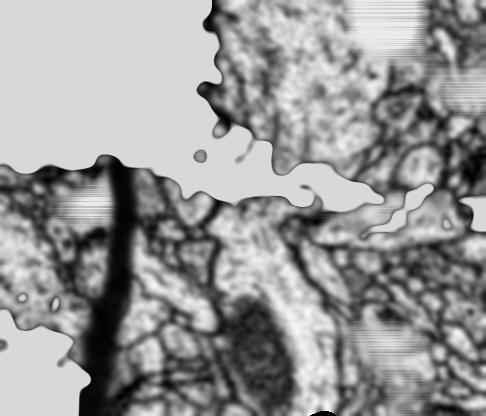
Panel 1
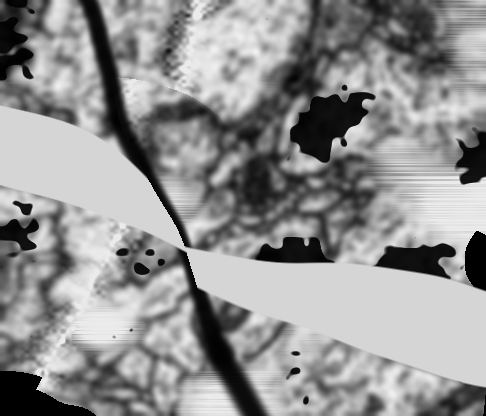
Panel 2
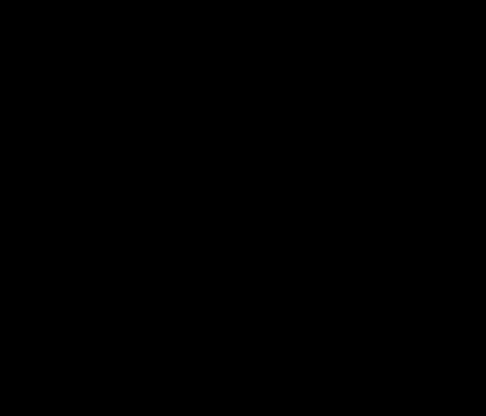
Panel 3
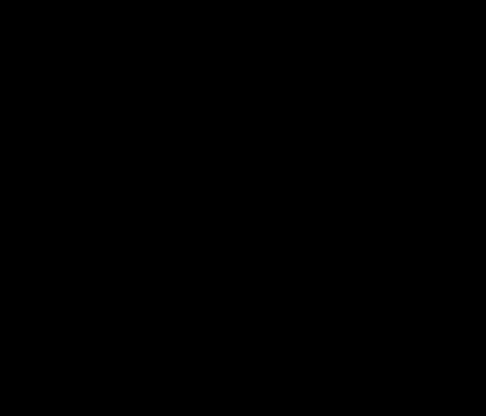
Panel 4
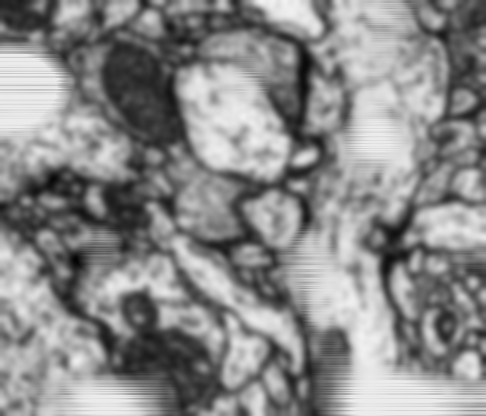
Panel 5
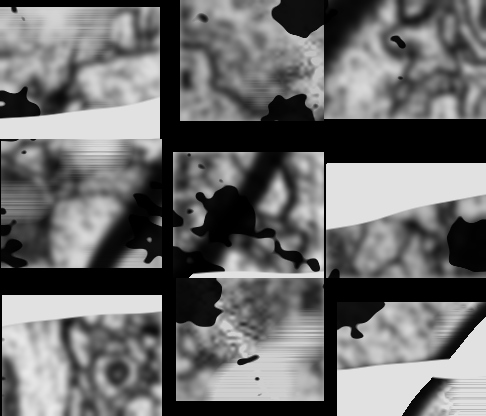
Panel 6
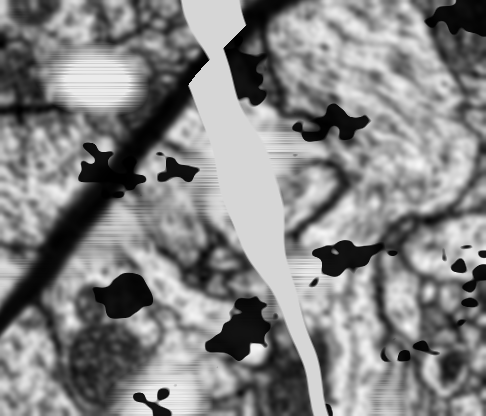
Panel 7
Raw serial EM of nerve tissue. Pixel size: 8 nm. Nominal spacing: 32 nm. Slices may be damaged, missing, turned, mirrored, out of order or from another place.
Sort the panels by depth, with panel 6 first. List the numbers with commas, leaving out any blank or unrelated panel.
6, 5, 1, 7, 2

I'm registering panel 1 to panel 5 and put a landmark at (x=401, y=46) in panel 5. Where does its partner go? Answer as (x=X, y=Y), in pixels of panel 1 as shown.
(x=337, y=12)

